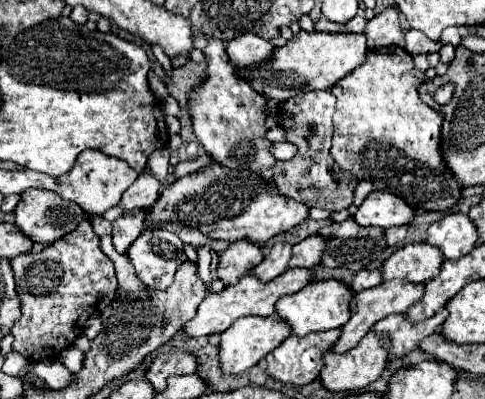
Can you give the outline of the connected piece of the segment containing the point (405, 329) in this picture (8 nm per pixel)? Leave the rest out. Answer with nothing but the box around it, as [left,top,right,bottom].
[372,309,446,361]

